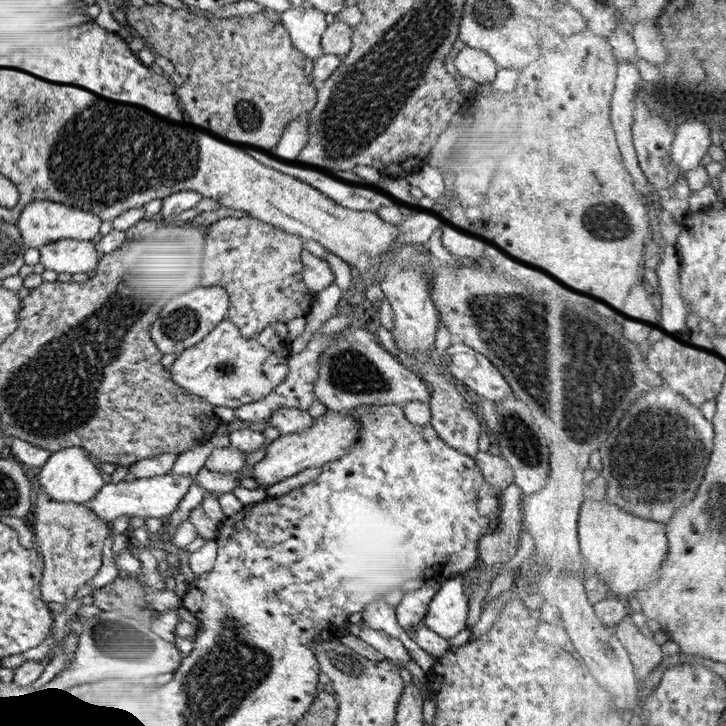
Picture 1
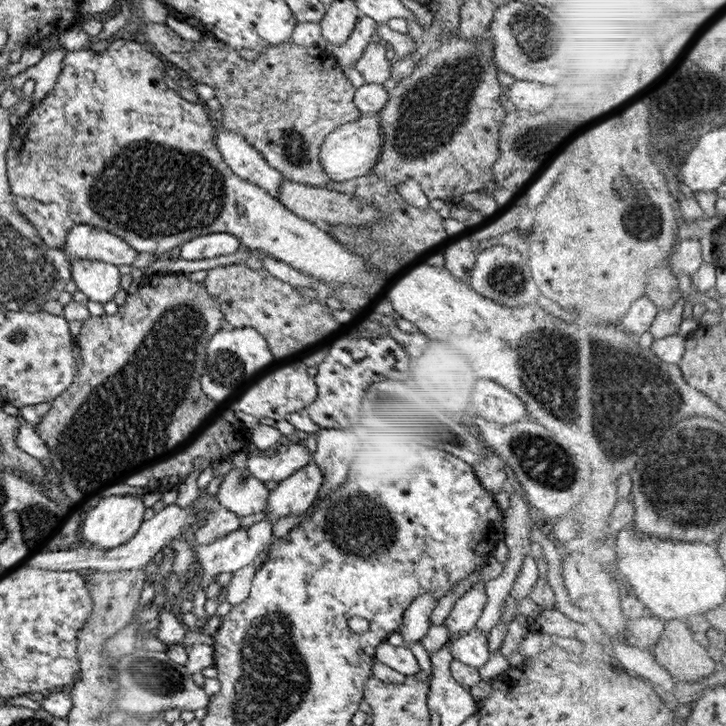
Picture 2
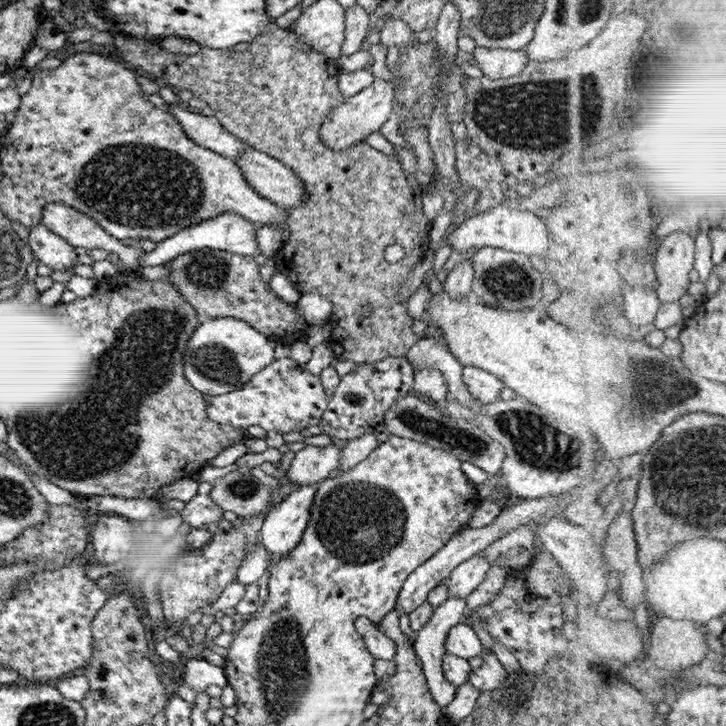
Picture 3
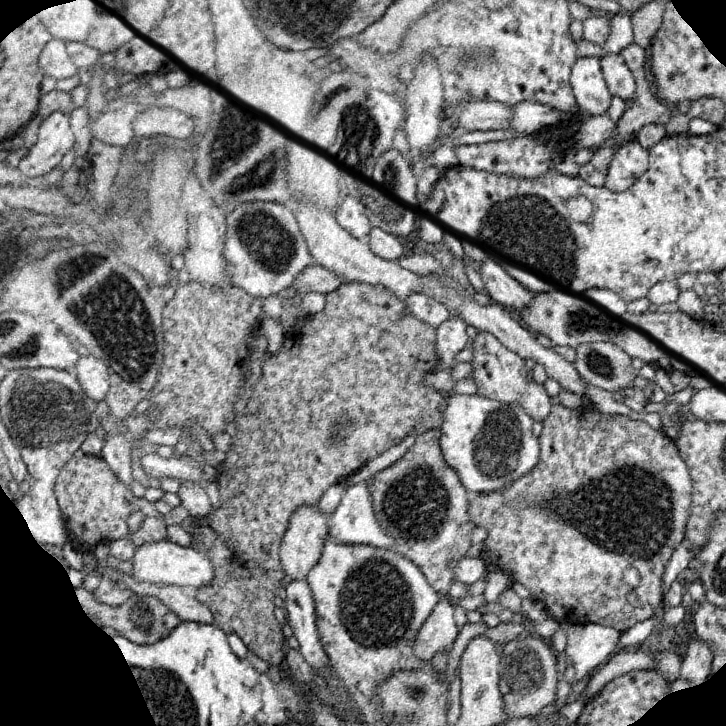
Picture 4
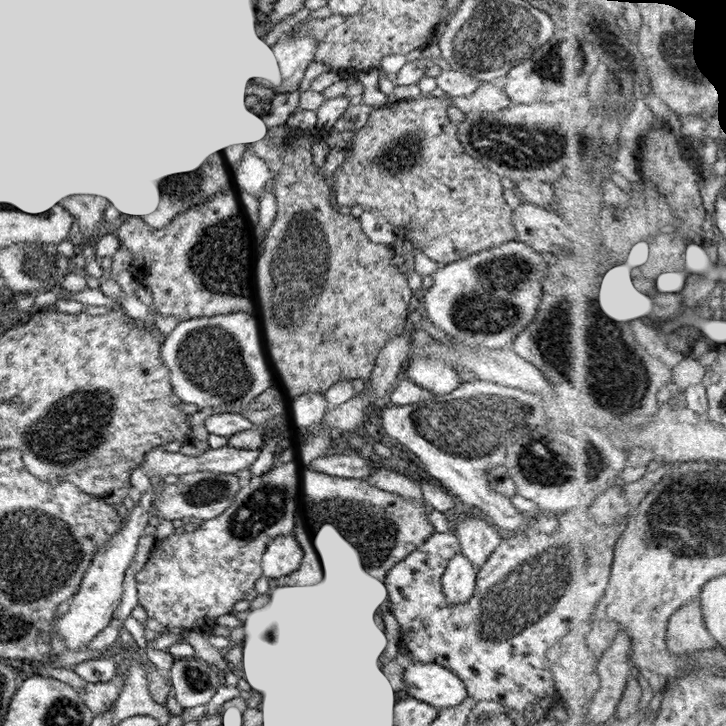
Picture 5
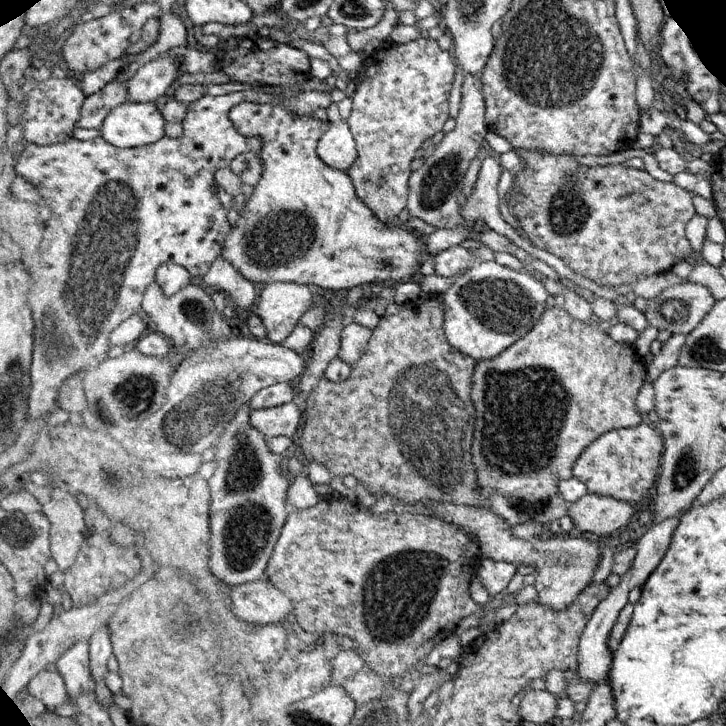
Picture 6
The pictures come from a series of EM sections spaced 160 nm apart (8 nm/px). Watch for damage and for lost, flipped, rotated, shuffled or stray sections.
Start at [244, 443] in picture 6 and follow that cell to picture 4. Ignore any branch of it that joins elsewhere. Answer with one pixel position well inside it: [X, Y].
[266, 252]

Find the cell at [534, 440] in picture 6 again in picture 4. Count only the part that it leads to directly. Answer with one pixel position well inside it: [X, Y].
[420, 503]

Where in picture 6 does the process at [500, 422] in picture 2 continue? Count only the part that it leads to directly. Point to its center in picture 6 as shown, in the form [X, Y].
[283, 419]

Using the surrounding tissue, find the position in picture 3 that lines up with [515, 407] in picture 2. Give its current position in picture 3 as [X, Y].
[510, 398]

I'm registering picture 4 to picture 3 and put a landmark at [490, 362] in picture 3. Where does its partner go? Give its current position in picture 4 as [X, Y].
[336, 207]

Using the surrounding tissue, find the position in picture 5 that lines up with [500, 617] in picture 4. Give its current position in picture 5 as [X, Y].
[84, 269]

